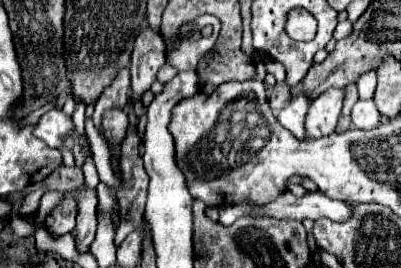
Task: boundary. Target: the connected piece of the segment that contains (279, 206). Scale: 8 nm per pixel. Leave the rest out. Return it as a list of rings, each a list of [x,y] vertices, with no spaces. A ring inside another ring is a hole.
[[[284,191],[276,201],[270,201],[262,207],[256,207],[256,217],[272,217],[282,221],[304,221],[304,219],[332,219],[346,221],[352,217],[352,205],[336,199],[324,197],[324,193],[314,191],[296,199],[290,191]]]

